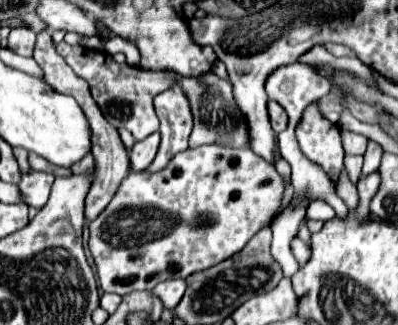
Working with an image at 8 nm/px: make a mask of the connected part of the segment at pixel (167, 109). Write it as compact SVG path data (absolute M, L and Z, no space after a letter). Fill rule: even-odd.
M171 85L167 91L159 93L153 99L157 117L161 121L159 133L161 133L161 145L157 151L155 161L145 169L147 173L161 171L165 165L179 153L187 149L187 139L193 127L191 119L191 109L185 93L181 91L179 85Z

